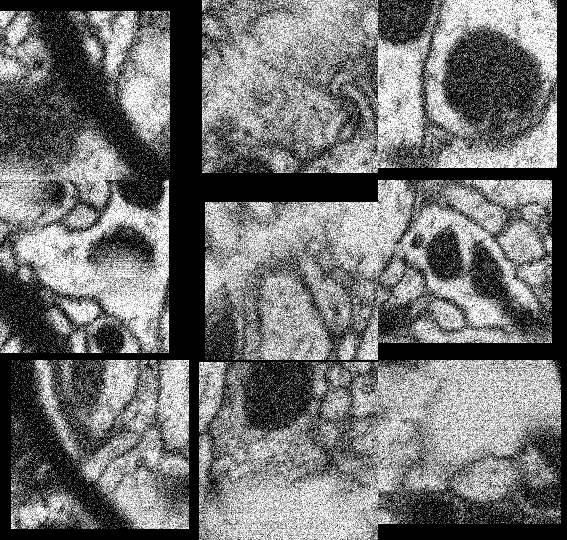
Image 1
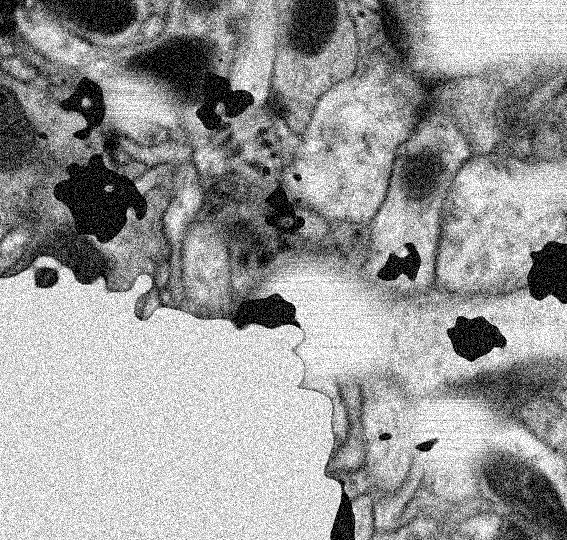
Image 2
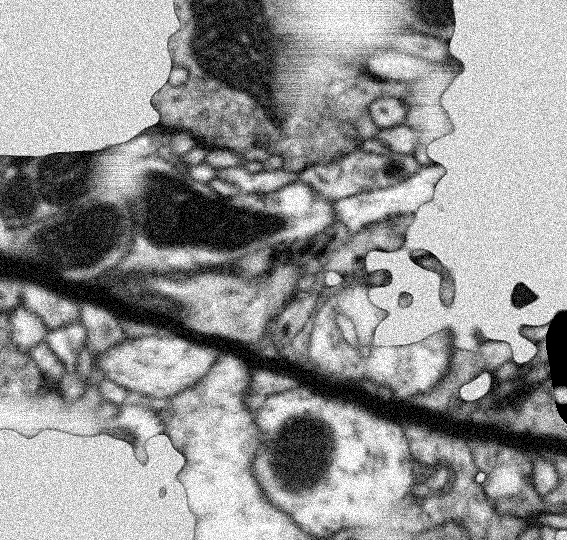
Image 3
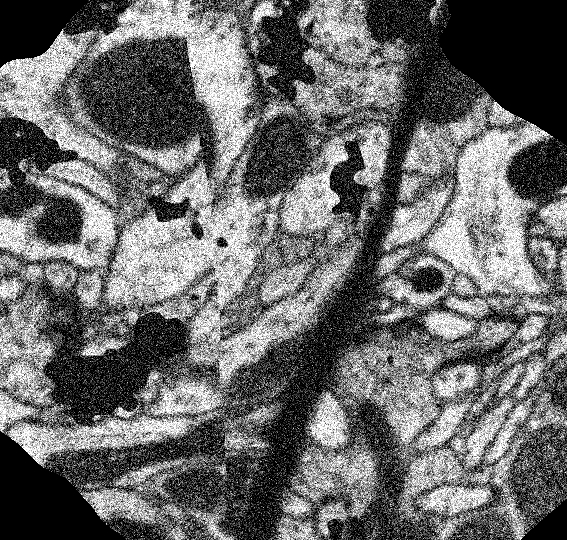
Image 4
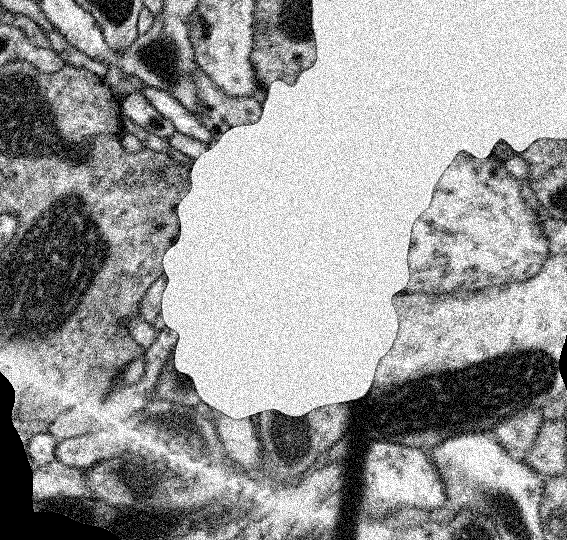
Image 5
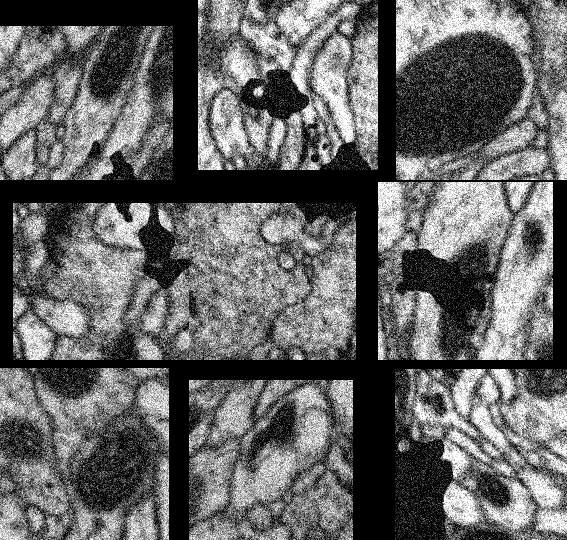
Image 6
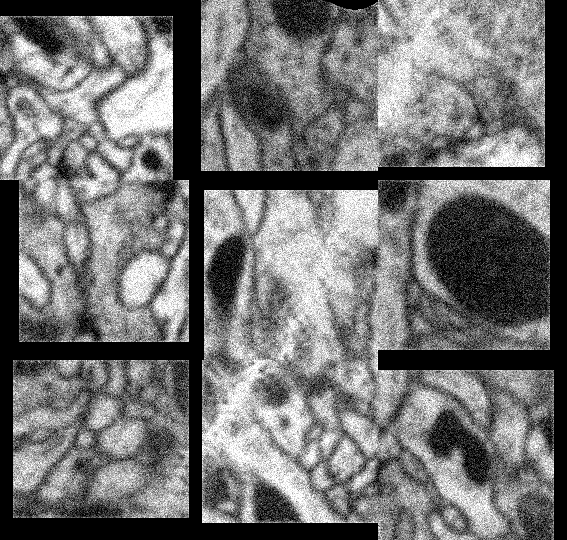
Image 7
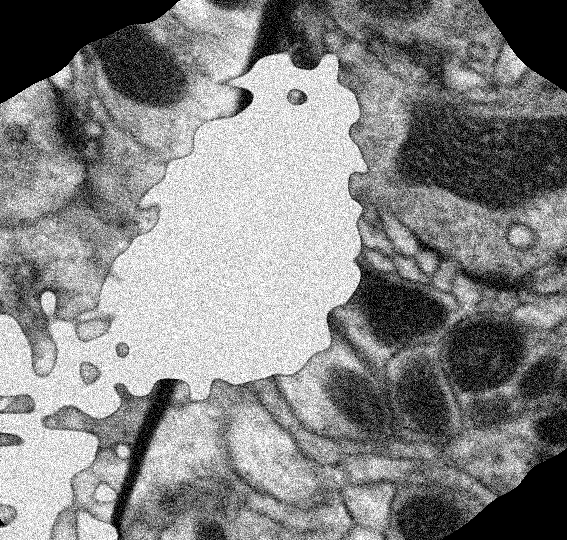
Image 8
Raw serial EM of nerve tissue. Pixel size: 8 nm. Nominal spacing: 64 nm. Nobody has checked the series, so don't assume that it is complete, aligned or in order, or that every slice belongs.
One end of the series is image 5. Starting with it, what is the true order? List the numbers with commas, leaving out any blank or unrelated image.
5, 2, 8, 3, 1, 4, 7, 6

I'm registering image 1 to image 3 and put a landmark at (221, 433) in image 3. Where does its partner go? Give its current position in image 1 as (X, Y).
(456, 162)

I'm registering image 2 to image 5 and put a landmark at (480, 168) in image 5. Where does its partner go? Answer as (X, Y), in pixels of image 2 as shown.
(514, 172)

